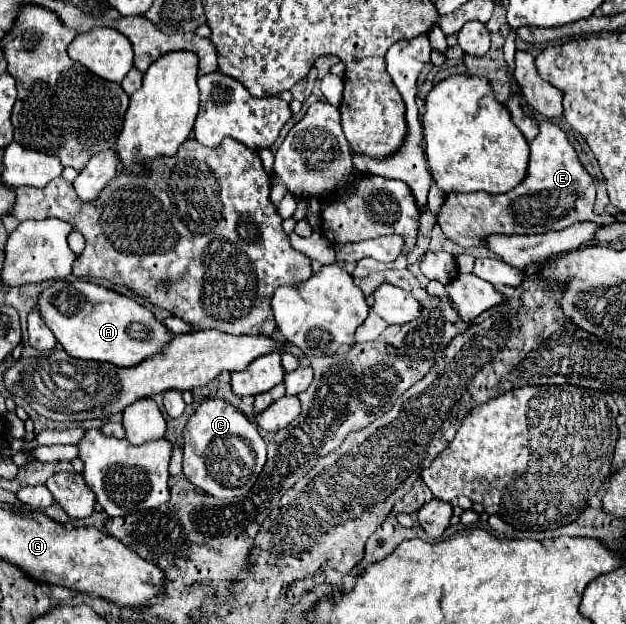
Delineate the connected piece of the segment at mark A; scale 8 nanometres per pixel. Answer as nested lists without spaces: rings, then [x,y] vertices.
[[[55,281],[49,289],[45,289],[39,297],[37,309],[41,311],[43,319],[47,321],[49,329],[61,343],[61,347],[73,355],[75,359],[85,361],[105,361],[113,363],[117,367],[135,367],[135,363],[145,361],[149,355],[157,355],[173,335],[163,325],[161,319],[157,319],[147,307],[139,305],[135,299],[125,297],[113,289],[89,283],[89,281]]]

